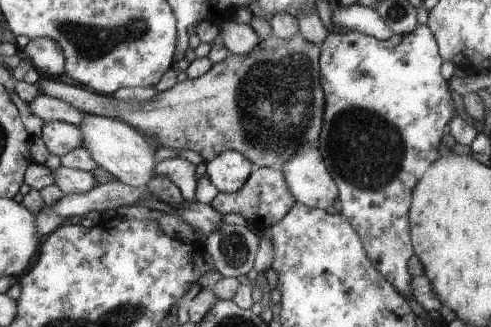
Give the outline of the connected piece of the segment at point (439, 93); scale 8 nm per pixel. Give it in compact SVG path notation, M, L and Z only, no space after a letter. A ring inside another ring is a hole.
M417 25L417 28L408 35L403 35L403 39L397 46L394 46L389 41L382 41L371 35L363 34L357 31L347 31L346 33L329 32L327 38L320 44L322 47L321 54L321 83L325 94L325 112L323 114L323 126L319 140L318 148L322 151L326 166L338 183L341 192L341 202L343 205L342 213L354 229L358 231L360 238L365 246L366 253L371 258L374 266L392 285L395 285L395 290L401 290L403 296L411 296L413 292L413 273L410 270L410 258L414 254L414 243L410 235L410 206L415 186L418 186L419 180L425 176L427 170L431 168L431 164L435 164L439 160L439 142L443 138L443 128L454 121L457 114L457 106L455 100L449 94L447 81L441 76L441 64L443 64L442 54L439 54L438 41L435 38L433 31L427 25Z

